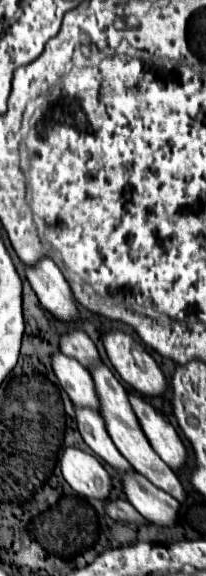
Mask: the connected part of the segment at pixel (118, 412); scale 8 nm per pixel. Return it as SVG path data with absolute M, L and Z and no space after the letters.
M99 360L93 368L91 368L91 378L95 382L95 392L97 392L97 398L99 398L99 412L105 420L105 428L111 436L111 440L115 442L115 446L119 448L119 452L129 460L129 464L141 472L143 476L147 476L155 486L163 488L165 492L169 492L173 498L177 498L179 502L185 500L185 490L179 482L179 478L175 476L175 472L157 456L157 452L153 452L149 440L145 438L131 406L129 406L129 400L127 400L127 390L123 388L123 384L113 376L113 372Z

